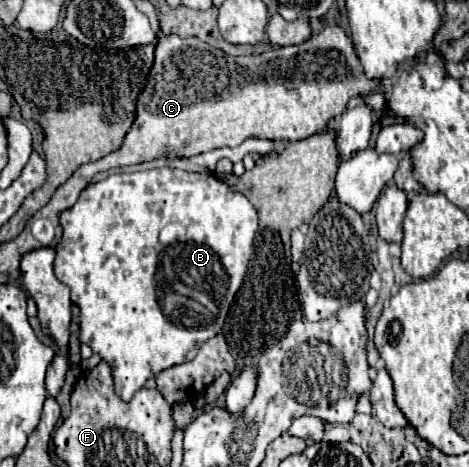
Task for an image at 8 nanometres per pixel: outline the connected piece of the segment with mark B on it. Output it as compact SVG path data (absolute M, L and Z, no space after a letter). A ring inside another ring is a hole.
M151 168L151 170L109 174L105 180L89 184L87 188L83 188L79 200L71 208L61 212L61 228L63 228L63 236L55 246L55 262L53 262L55 276L71 288L71 300L81 308L81 342L91 346L91 350L111 366L113 378L115 378L115 392L121 400L129 402L133 394L139 388L143 388L151 376L159 374L165 368L191 360L203 342L207 342L209 338L221 332L229 306L245 278L245 272L253 254L253 240L257 232L257 210L243 194L229 190L229 186L223 180L215 178L213 174L197 174L197 172L171 170L171 168ZM171 224L177 226L177 230L181 232L173 232L169 238L169 244L165 244L161 242L161 234Z

